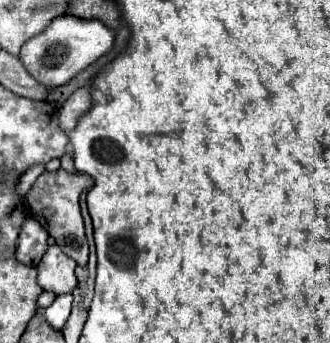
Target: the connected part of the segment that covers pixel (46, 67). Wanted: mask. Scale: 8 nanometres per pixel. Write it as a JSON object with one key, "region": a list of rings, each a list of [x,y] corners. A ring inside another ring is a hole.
{"region":[[[60,16],[54,18],[44,32],[30,38],[22,46],[18,58],[22,60],[22,66],[30,72],[30,76],[38,80],[42,86],[58,88],[66,84],[70,78],[74,78],[80,70],[96,62],[100,56],[110,52],[112,44],[114,44],[114,34],[102,22],[98,20],[86,22],[74,16]]]}

